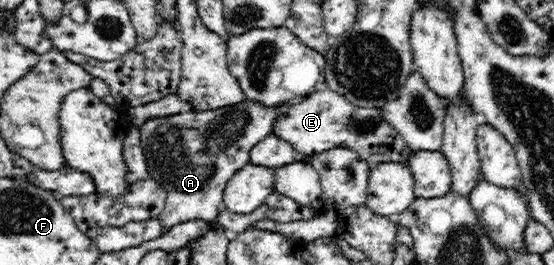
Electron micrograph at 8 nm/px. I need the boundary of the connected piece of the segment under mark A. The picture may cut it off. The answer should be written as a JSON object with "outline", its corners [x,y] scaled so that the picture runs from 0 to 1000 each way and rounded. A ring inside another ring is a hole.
{"outline":[[[444,370],[426,396],[379,419],[343,419],[265,449],[253,483],[269,672],[300,713],[298,789],[285,830],[298,868],[332,834],[368,830],[386,849],[403,777],[412,683],[449,619],[451,566],[491,506],[495,464],[513,434],[509,396],[484,404]]]}

